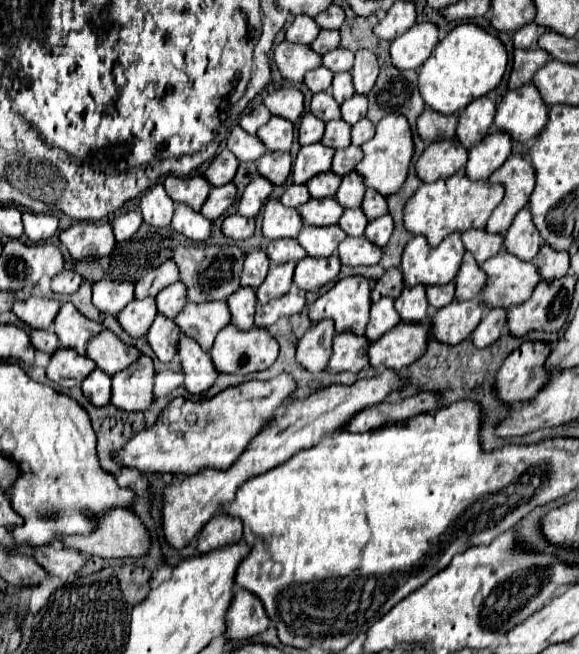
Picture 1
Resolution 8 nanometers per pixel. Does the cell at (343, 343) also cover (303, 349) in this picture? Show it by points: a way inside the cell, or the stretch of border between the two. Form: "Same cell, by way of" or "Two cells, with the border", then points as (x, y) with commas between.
Two cells, with the border (326, 370), (328, 362), (331, 360), (332, 357), (332, 342), (336, 334)

